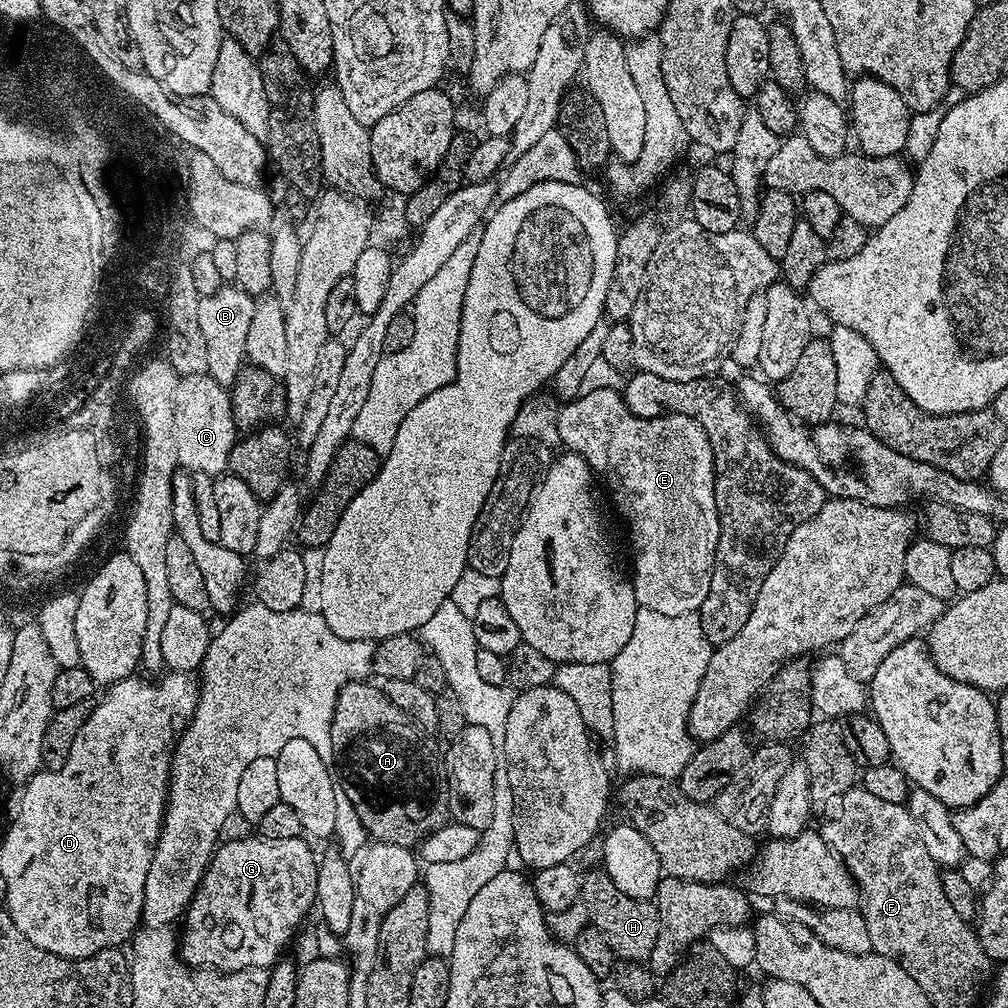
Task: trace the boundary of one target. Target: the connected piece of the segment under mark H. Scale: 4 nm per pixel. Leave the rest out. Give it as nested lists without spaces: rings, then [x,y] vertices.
[[[600,866],[583,873],[580,895],[583,904],[588,908],[591,927],[602,930],[602,934],[606,934],[606,942],[610,942],[610,950],[614,950],[614,954],[621,961],[648,962],[650,960],[659,930],[659,914],[655,903],[635,900],[622,894],[618,886],[610,882],[608,873]]]

